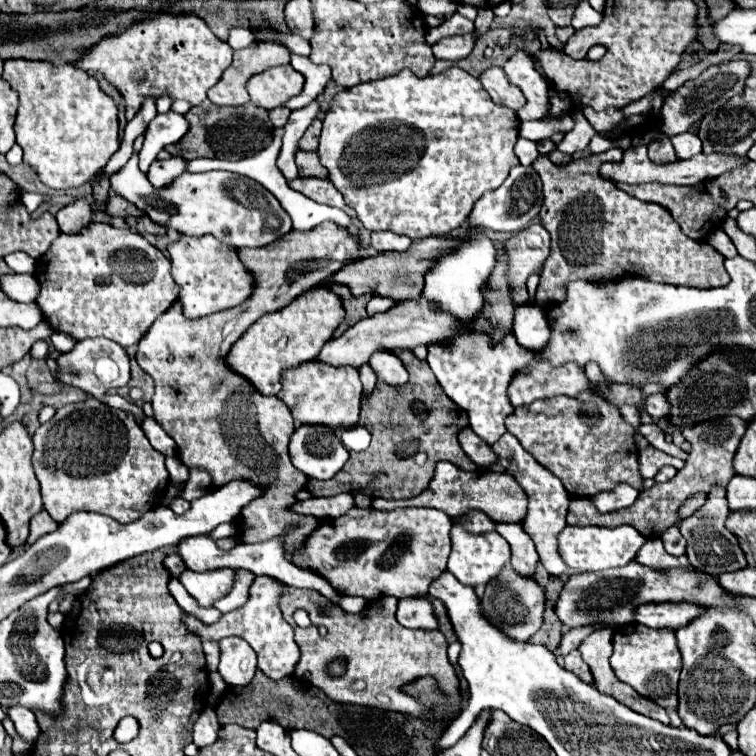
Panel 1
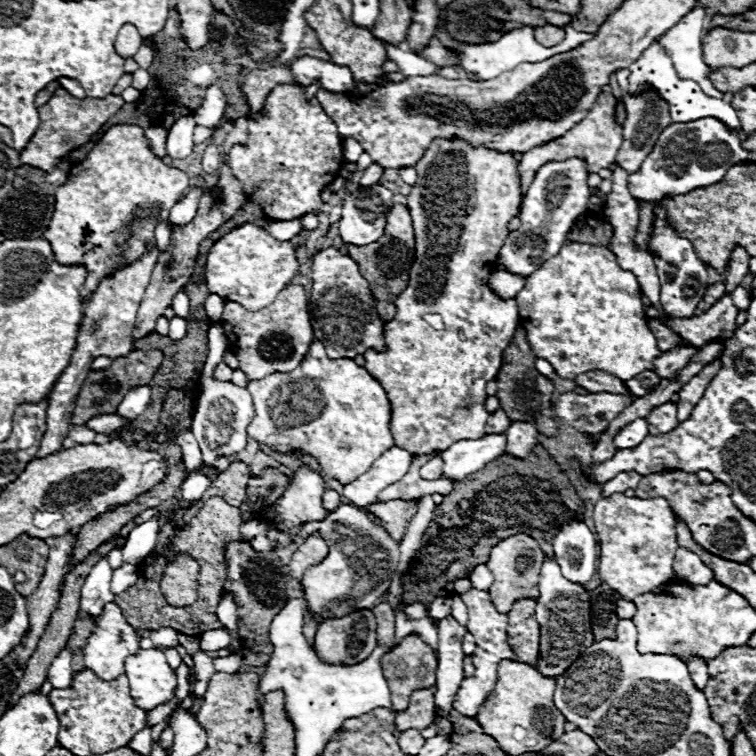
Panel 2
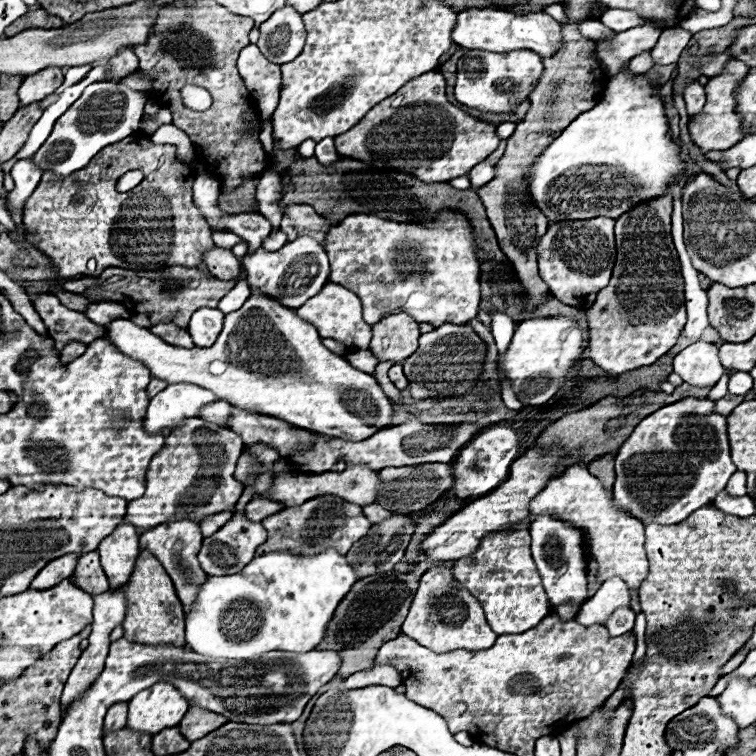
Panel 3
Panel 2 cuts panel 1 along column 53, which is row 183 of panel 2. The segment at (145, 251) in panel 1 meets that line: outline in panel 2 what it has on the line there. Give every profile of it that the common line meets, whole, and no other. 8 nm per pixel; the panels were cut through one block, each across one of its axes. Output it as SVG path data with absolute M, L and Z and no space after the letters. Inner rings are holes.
M280 84L270 92L264 114L256 120L248 120L246 146L234 146L228 156L228 166L232 174L242 182L248 200L258 202L264 214L274 220L292 220L304 216L306 212L318 214L320 206L324 204L320 192L336 178L342 162L342 136L338 134L336 124L324 114L316 98L304 98L304 86L292 84Z

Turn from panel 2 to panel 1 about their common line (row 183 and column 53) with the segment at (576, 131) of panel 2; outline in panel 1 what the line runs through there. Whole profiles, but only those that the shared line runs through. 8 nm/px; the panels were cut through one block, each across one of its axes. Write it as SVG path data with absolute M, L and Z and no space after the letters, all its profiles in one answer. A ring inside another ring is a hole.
M42 510L40 514L36 514L30 522L30 536L28 536L28 544L34 544L36 538L48 534L48 532L54 532L58 528L56 522L52 522L50 514L46 510Z

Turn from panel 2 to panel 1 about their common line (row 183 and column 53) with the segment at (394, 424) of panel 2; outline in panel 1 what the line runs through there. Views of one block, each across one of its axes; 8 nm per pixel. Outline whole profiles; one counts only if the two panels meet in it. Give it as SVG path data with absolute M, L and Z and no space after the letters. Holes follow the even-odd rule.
M92 396L84 402L74 402L58 408L54 418L40 424L32 440L32 464L42 486L42 502L52 520L58 524L62 524L74 512L98 512L114 518L120 524L128 524L140 518L144 512L152 510L152 506L160 506L166 494L170 474L164 464L164 454L150 446L146 434L130 412L110 408Z

